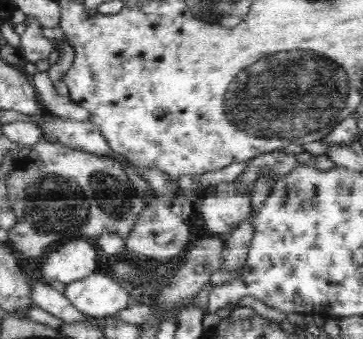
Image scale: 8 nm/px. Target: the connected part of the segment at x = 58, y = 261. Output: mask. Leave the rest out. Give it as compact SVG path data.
M80 238L78 241L66 242L50 255L46 255L40 265L40 273L46 283L58 280L68 284L96 272L96 259L96 247Z

